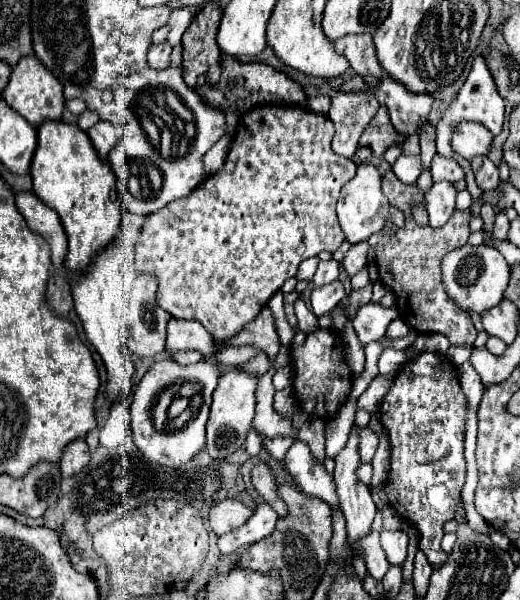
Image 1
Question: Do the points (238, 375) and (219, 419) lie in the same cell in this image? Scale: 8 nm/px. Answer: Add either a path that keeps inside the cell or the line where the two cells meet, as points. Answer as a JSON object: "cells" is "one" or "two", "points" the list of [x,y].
{"cells":"one","points":[[234,398]]}

